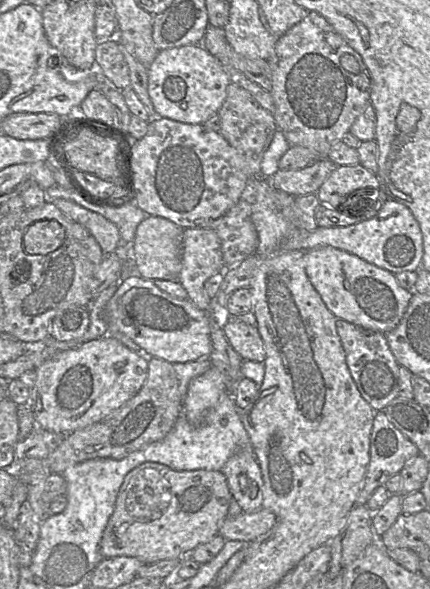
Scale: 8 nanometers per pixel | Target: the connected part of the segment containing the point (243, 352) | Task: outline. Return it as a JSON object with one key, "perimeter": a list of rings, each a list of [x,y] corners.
{"perimeter":[[[227,306],[226,312],[223,313],[223,319],[226,321],[222,330],[241,358],[243,360],[264,362],[266,358],[265,347],[257,327],[230,317]]]}

